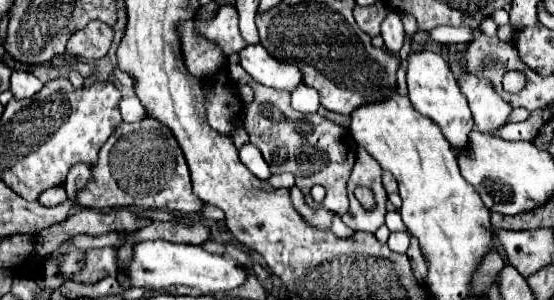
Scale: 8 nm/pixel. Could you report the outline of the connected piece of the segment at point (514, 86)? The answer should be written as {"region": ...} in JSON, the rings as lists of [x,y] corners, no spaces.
{"region":[[[517,70],[505,72],[505,76],[503,76],[503,88],[505,88],[507,92],[519,92],[523,86],[525,86],[525,76],[523,76],[523,72],[517,72]]]}

